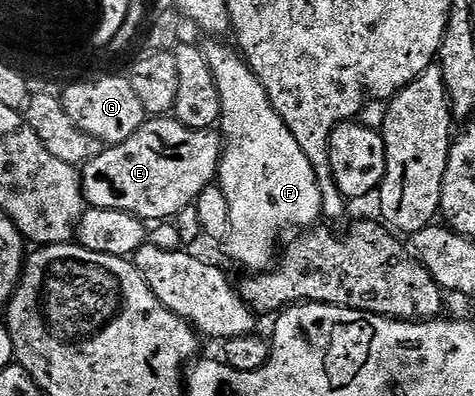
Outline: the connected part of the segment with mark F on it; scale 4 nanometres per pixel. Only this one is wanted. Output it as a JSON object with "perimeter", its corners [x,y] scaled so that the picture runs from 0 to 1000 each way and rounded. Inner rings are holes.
{"perimeter":[[[467,101],[438,106],[425,126],[465,240],[459,323],[472,361],[457,465],[482,513],[486,566],[474,626],[499,667],[543,694],[581,667],[596,578],[655,573],[669,561],[663,556],[680,548],[676,482],[651,402],[642,402],[625,351],[617,351],[608,321],[600,321],[592,290],[583,290],[528,167],[493,121],[469,114],[478,109]]]}

